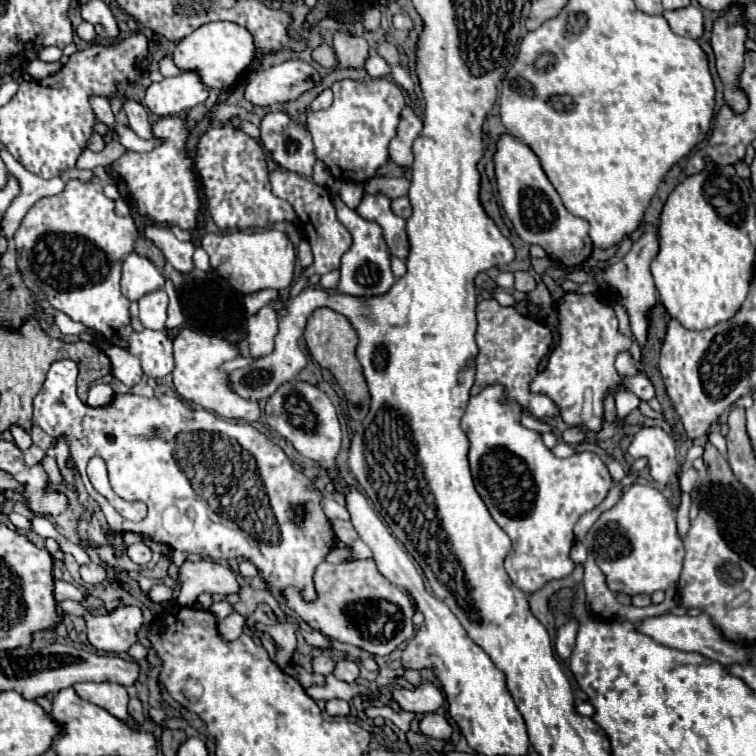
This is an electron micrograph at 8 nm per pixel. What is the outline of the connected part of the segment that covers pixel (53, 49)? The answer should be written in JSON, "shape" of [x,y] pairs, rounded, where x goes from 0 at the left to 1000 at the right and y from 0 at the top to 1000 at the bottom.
{"shape":[[[60,61],[52,66],[52,79],[57,82],[75,82],[81,77],[81,66],[75,61]]]}

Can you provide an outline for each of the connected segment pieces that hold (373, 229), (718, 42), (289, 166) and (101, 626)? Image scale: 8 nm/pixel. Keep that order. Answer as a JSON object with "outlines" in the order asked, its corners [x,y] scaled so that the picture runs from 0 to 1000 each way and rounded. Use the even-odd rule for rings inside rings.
{"outlines":[[[[448,259],[440,262],[443,275],[446,275],[446,288],[448,294],[464,307],[467,312],[467,325],[454,336],[451,341],[451,370],[446,378],[448,389],[462,389],[462,392],[475,392],[475,394],[493,394],[515,386],[515,381],[522,376],[522,365],[517,362],[515,352],[515,331],[507,320],[504,302],[496,294],[480,291],[470,278],[459,275]]],[[[970,8],[946,29],[940,45],[940,61],[948,77],[948,95],[959,116],[959,138],[972,151],[983,151],[991,143],[988,124],[978,119],[983,74],[988,69],[985,63],[988,40],[980,29],[983,29],[983,13],[978,8]]],[[[353,148],[343,164],[345,190],[358,209],[377,225],[396,233],[411,233],[419,214],[411,177],[377,148]]],[[[83,794],[78,796],[81,807],[97,810],[99,815],[112,815],[118,849],[136,862],[163,865],[181,849],[181,833],[189,828],[189,812],[179,802],[155,802],[149,810],[128,815],[118,812],[104,796]]]]}

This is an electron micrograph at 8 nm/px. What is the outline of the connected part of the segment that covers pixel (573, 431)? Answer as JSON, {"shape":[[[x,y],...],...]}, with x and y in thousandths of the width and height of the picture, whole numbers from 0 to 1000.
{"shape":[[[750,566],[750,569],[742,574],[742,579],[745,579],[745,585],[750,585],[750,587],[766,587],[766,585],[774,579],[774,574],[771,574],[769,566]]]}

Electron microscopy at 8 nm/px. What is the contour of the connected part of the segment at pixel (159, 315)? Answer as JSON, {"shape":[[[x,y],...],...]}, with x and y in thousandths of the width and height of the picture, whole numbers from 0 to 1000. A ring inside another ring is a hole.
{"shape":[[[208,384],[205,389],[189,392],[184,399],[184,422],[197,437],[218,437],[221,423],[221,389],[218,384]]]}

